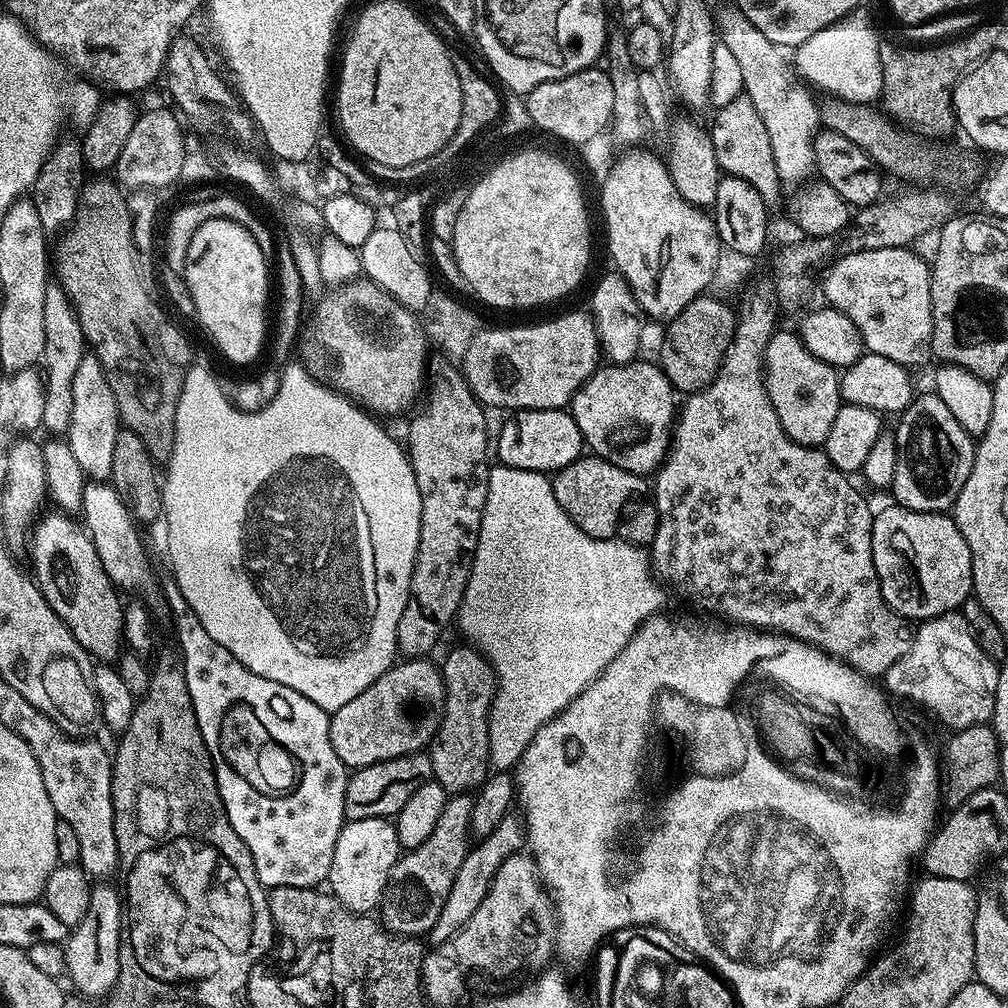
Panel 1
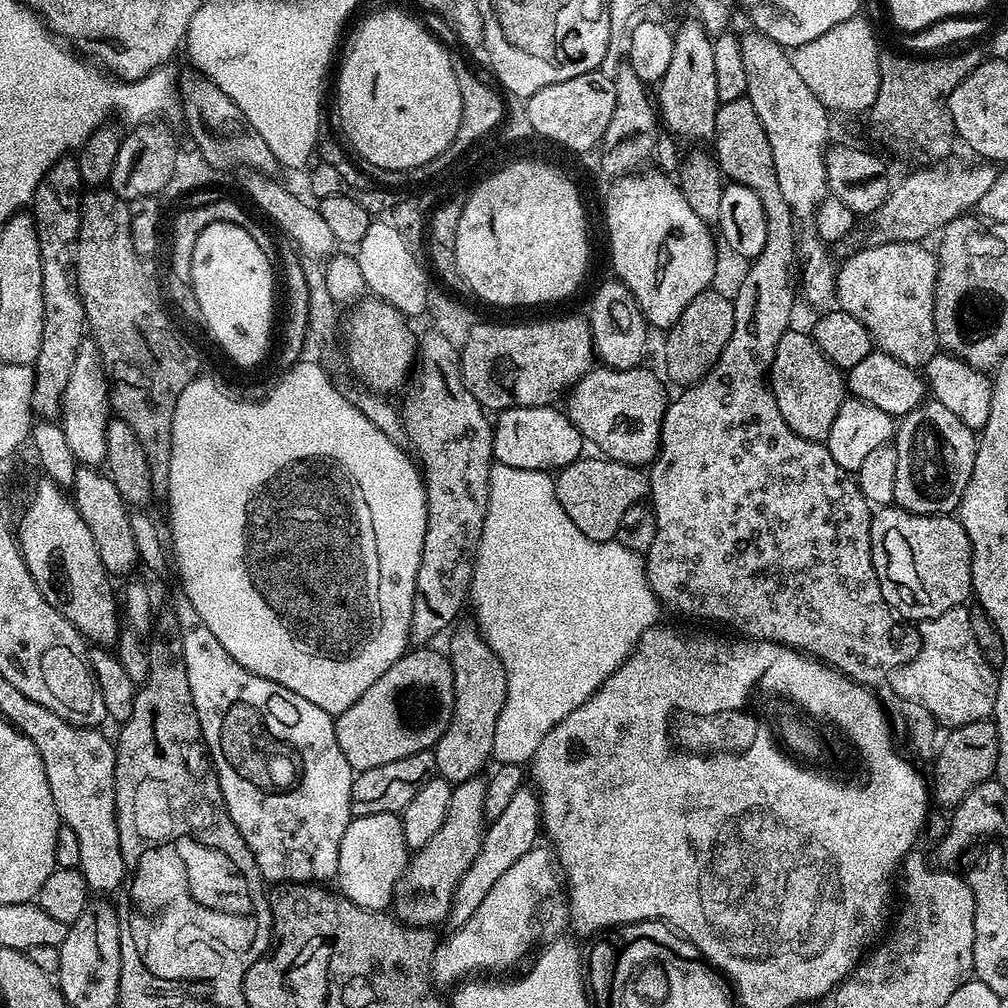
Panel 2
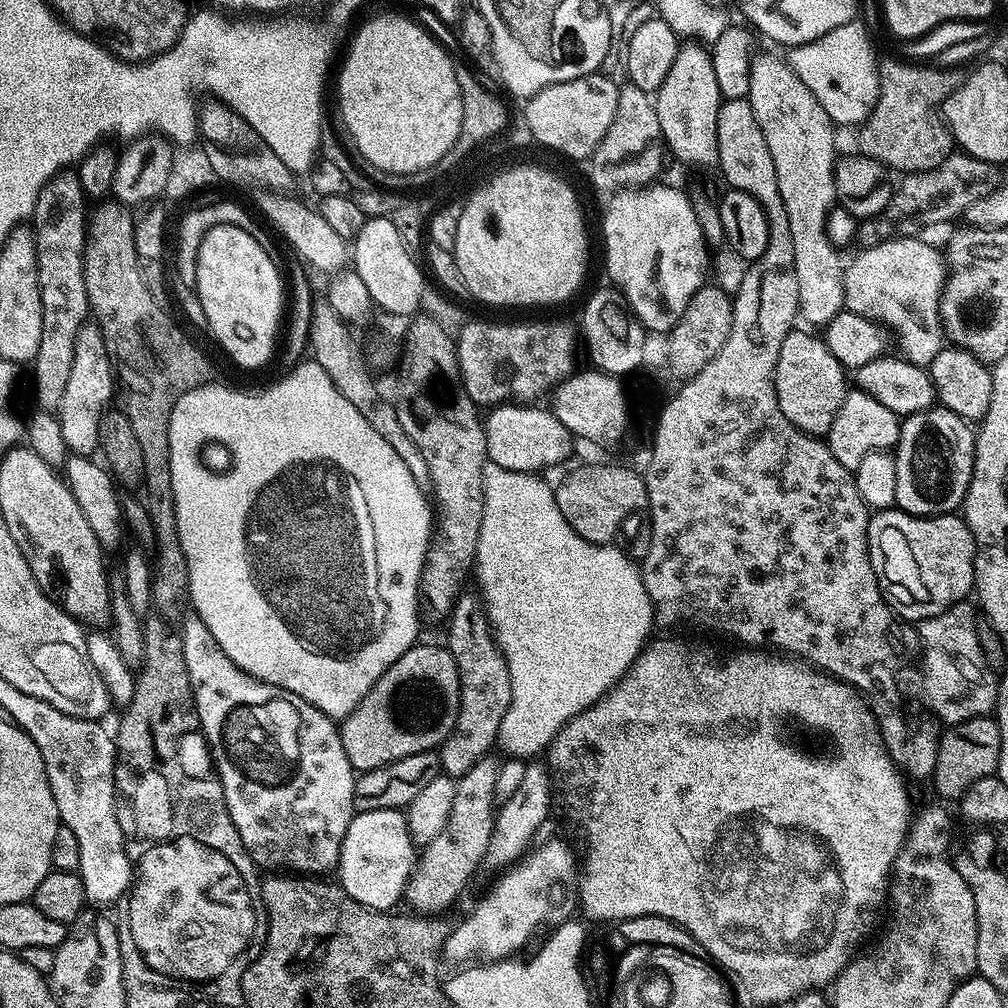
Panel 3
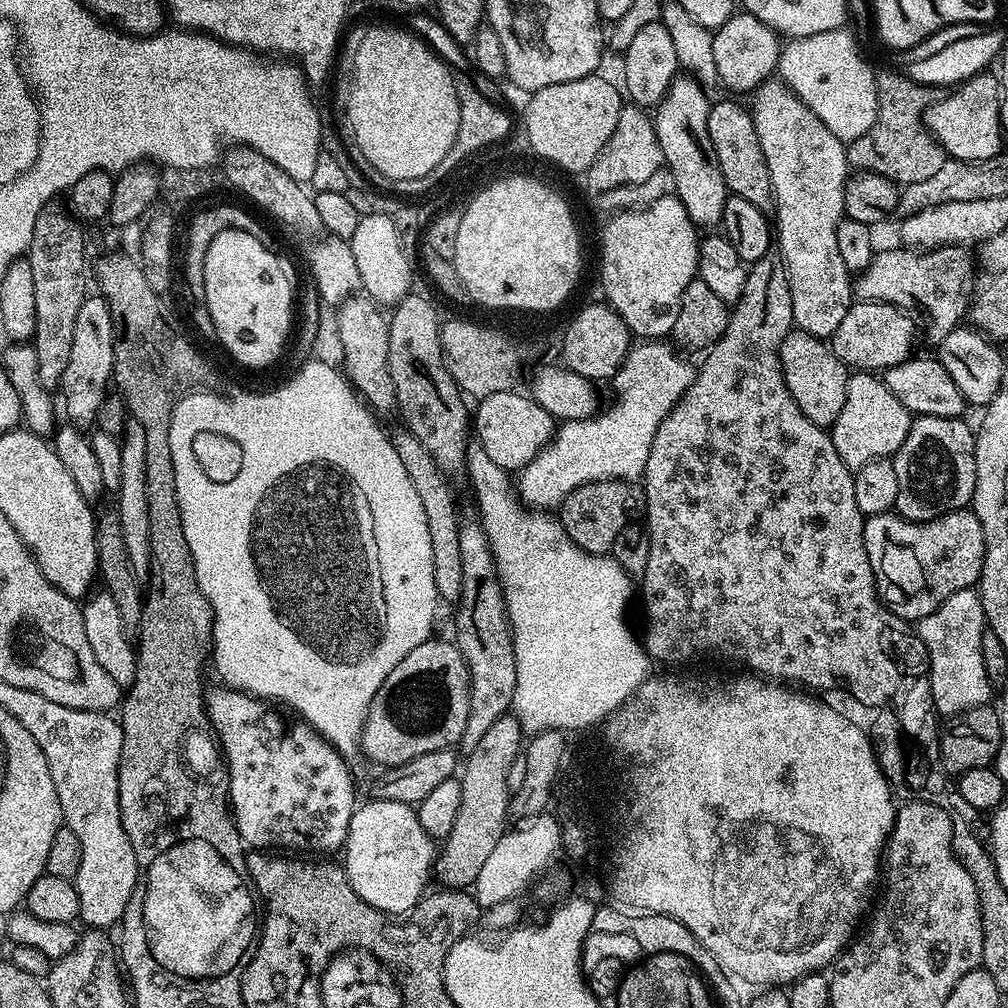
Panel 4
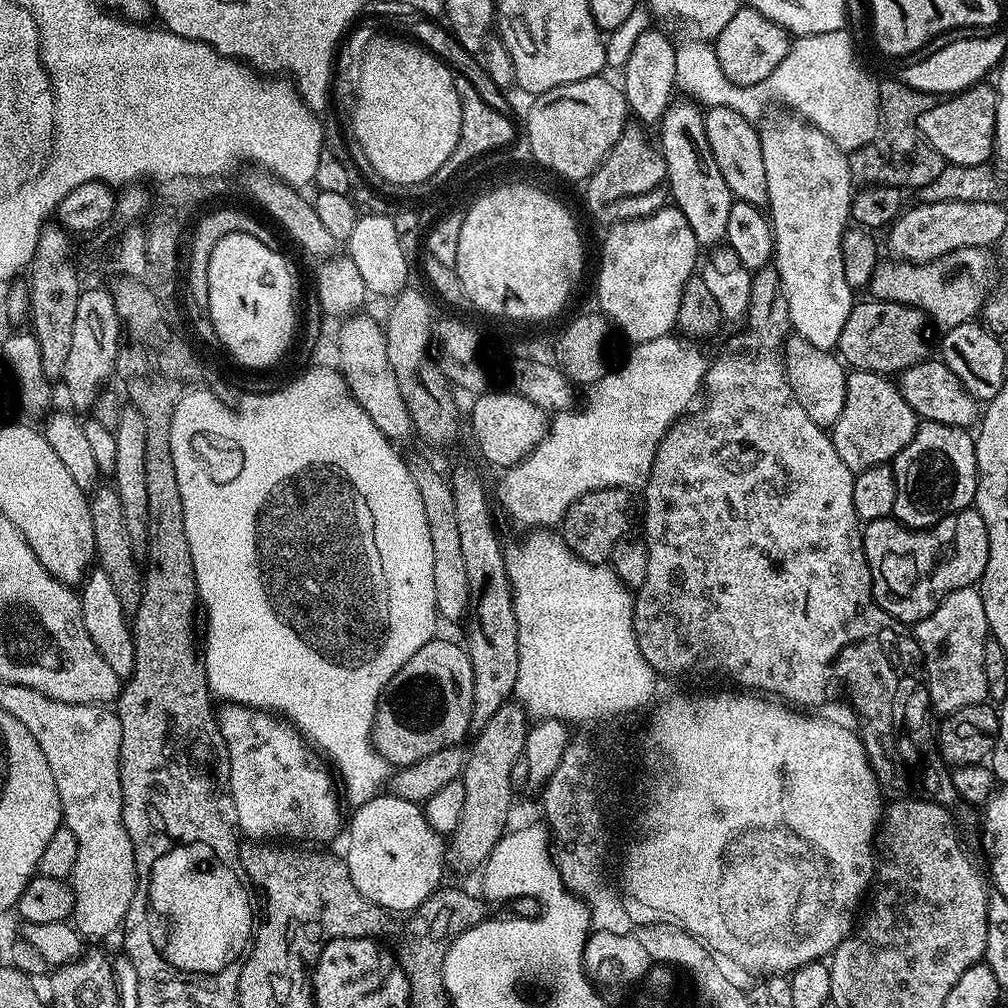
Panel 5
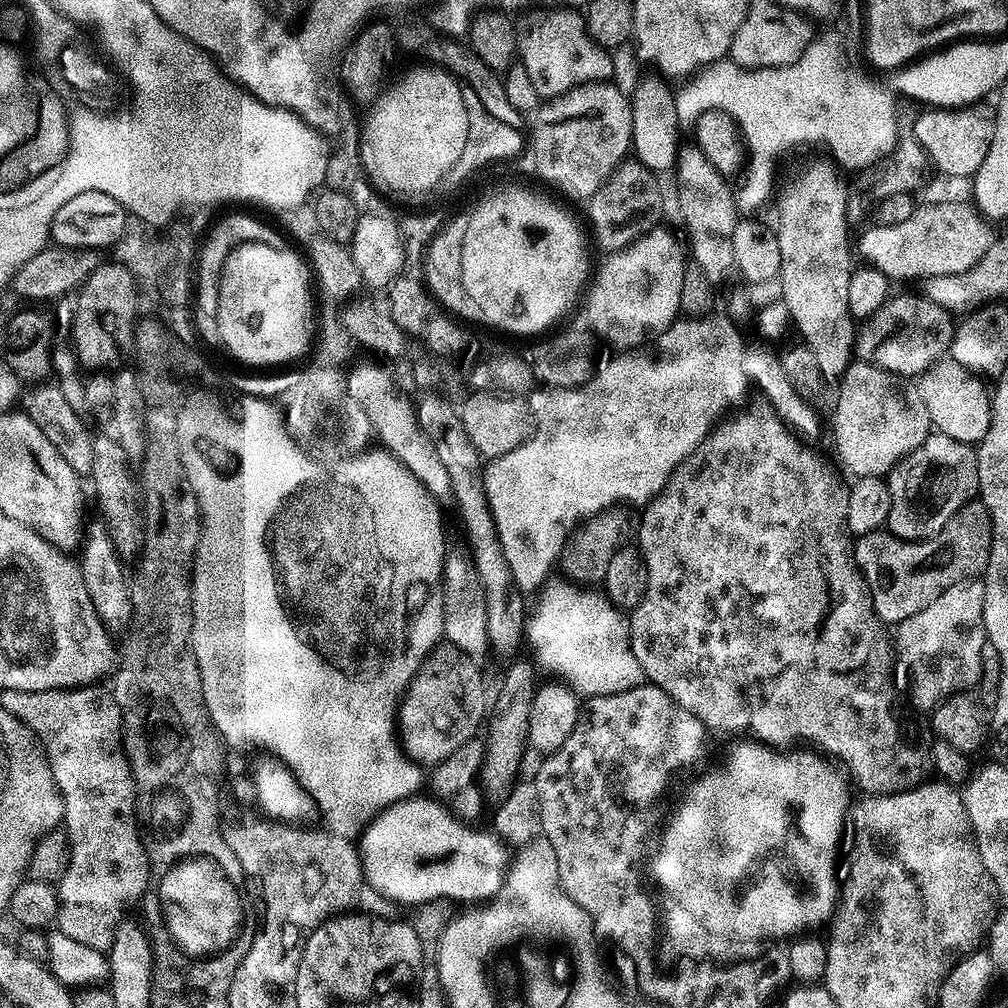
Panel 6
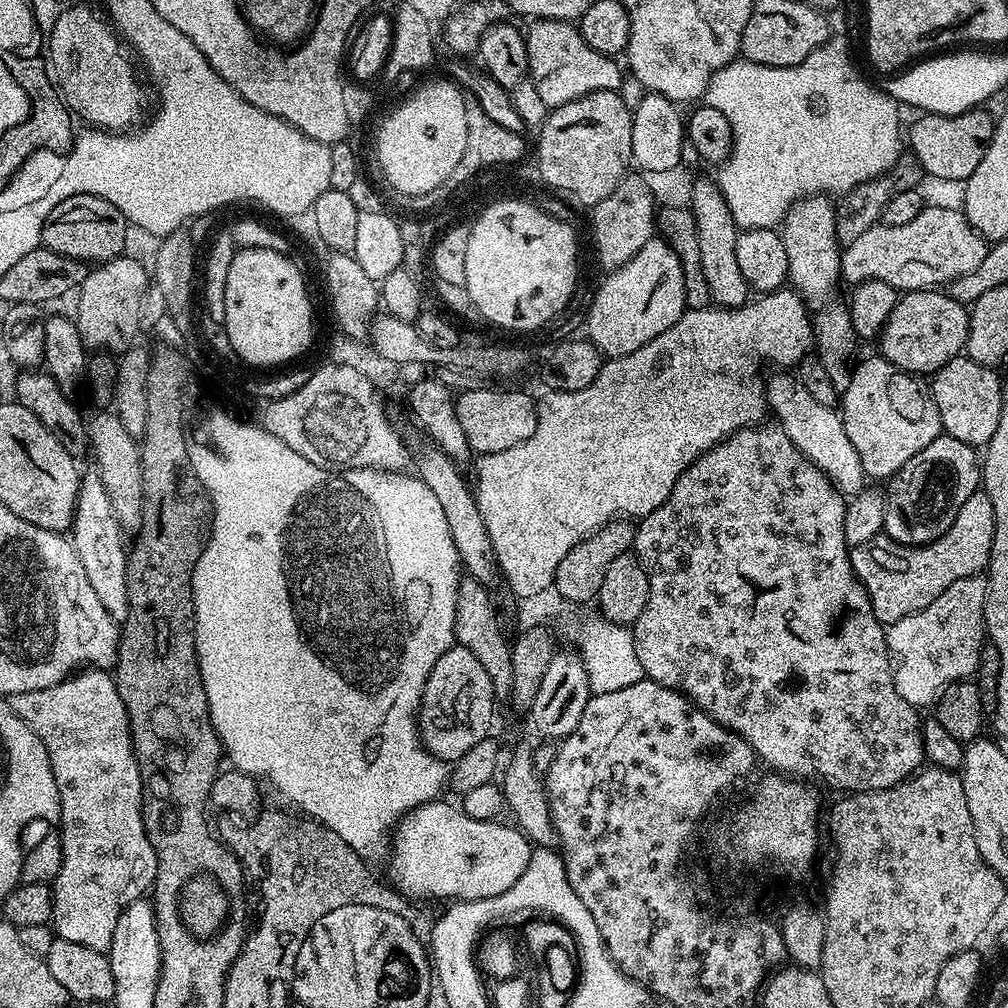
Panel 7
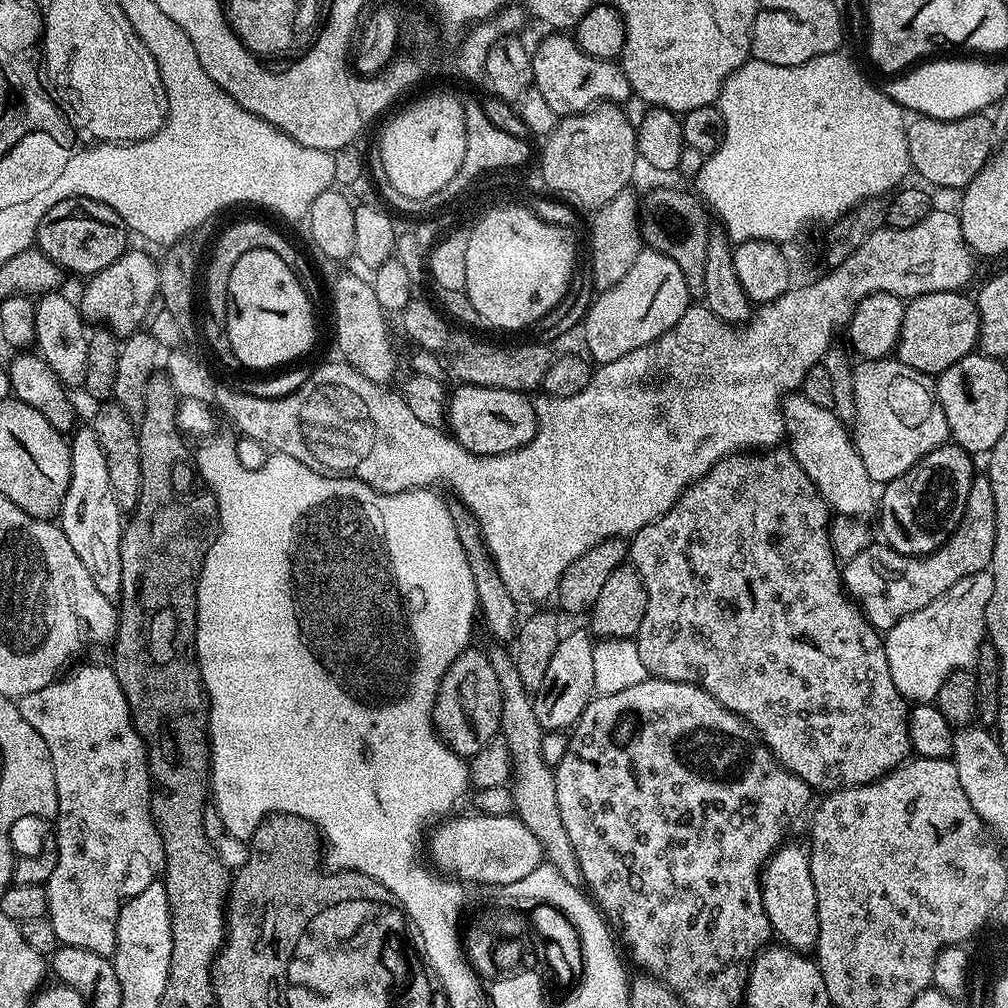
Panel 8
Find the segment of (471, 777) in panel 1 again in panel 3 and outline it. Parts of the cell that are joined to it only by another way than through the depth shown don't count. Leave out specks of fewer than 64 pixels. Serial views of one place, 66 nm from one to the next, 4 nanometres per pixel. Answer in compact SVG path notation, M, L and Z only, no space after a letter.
M461 591L452 605L450 619L446 647L460 671L460 713L454 730L438 751L443 775L459 778L492 750L492 744L497 743L502 718L506 718L512 695L510 670L500 645L496 643L496 634L492 631L481 593Z

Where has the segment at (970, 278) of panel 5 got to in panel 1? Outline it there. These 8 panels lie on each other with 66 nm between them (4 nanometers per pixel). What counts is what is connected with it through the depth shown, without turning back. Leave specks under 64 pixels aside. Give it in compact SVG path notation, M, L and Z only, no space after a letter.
M911 247L907 248L883 248L882 250L862 250L858 254L846 254L845 256L836 256L835 259L827 265L826 271L823 273L824 280L824 296L827 307L837 308L842 314L846 314L846 318L850 318L850 322L854 322L854 326L858 326L858 334L862 338L865 349L867 351L878 354L882 358L890 358L890 362L898 362L903 364L909 370L915 370L919 364L924 364L927 360L933 359L932 354L932 303L930 302L930 282L932 274L930 264L927 259L923 260L918 253L912 252Z

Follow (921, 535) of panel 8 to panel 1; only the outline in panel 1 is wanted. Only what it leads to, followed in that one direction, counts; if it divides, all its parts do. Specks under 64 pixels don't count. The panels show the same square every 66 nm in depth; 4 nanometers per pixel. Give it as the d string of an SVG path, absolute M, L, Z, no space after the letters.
M932 390L913 398L899 413L898 420L900 425L894 428L898 466L890 485L890 492L896 495L895 503L915 512L947 513L955 505L962 486L966 486L966 478L970 478L976 457L973 437L958 426L946 402Z

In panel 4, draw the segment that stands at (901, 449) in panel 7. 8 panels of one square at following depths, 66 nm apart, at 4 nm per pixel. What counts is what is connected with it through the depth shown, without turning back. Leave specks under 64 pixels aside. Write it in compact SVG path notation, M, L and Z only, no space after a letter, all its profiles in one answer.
M853 371L846 386L846 406L842 406L842 414L838 414L830 429L834 450L838 450L838 458L842 458L847 468L853 470L866 466L871 460L895 457L902 442L906 442L913 419L913 413L890 394L879 375Z

